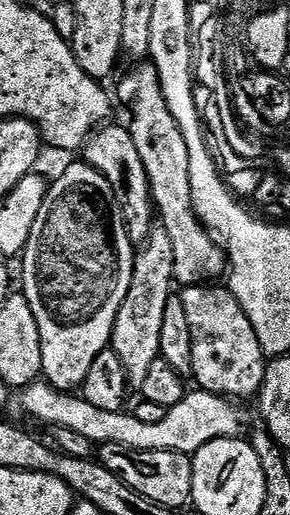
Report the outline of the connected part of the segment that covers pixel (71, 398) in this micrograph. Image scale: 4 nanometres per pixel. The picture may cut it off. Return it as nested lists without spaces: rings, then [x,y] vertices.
[[[36,381],[29,386],[22,388],[19,403],[23,406],[23,411],[31,419],[36,419],[39,423],[44,423],[48,429],[60,427],[61,429],[74,429],[76,433],[81,433],[89,437],[96,445],[112,443],[128,447],[134,451],[179,451],[182,455],[194,456],[205,445],[209,445],[218,439],[234,439],[240,434],[239,431],[239,411],[238,406],[233,405],[232,400],[223,398],[222,395],[214,395],[202,389],[188,390],[182,401],[170,407],[164,414],[161,421],[141,421],[134,413],[122,411],[102,411],[97,409],[97,405],[89,405],[89,401],[75,393],[59,391],[46,381]]]

